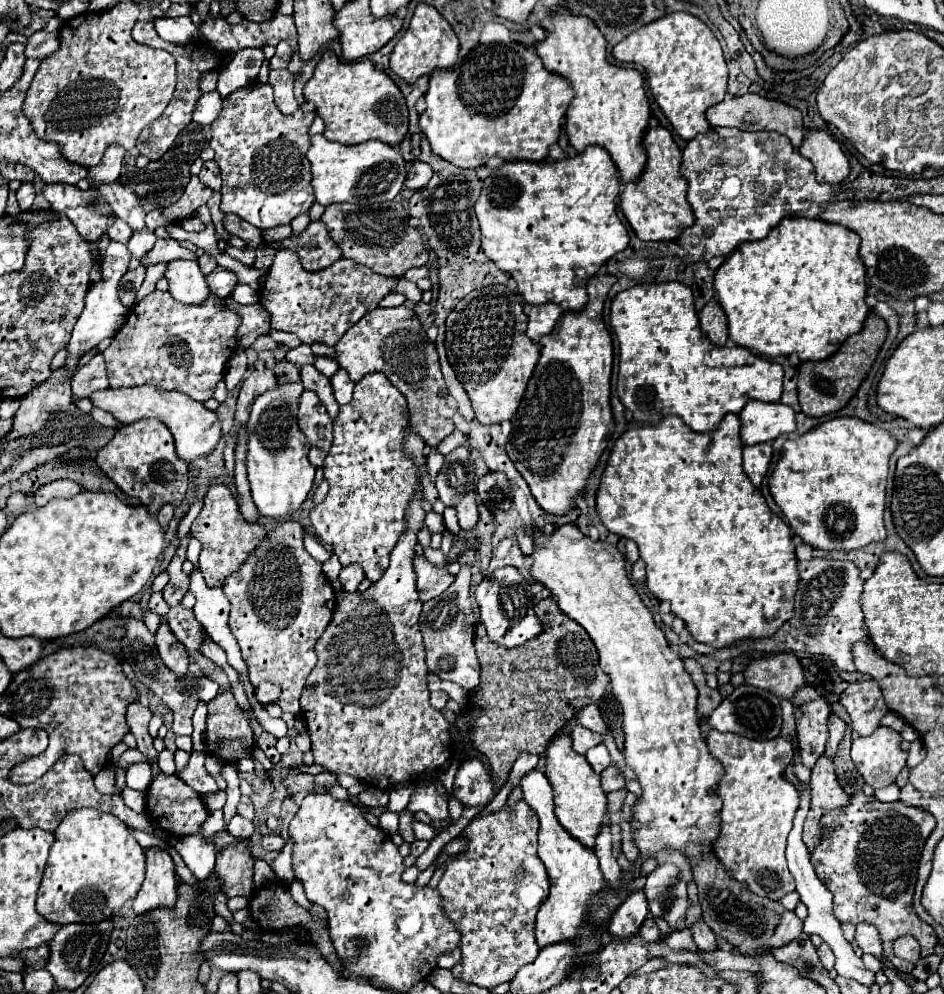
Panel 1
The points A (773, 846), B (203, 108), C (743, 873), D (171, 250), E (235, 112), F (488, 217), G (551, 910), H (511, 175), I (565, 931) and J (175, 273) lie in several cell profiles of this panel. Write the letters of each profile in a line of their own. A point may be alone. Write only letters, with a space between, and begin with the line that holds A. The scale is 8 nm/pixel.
A C
B
D
E
F H
G I
J

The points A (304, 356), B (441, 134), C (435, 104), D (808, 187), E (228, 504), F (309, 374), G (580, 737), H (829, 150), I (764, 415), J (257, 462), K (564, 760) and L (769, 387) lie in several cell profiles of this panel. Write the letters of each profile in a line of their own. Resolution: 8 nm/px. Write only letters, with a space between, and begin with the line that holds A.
A
B C
D
E
F
G
H
I
J
K
L

